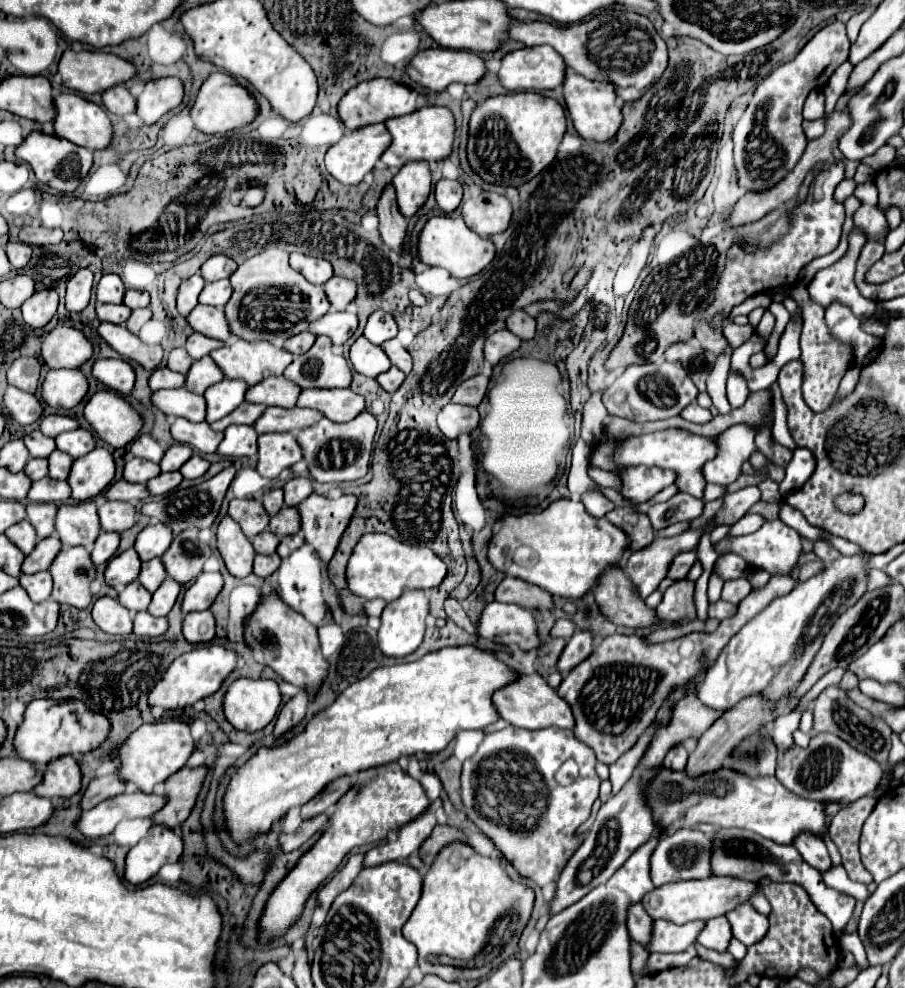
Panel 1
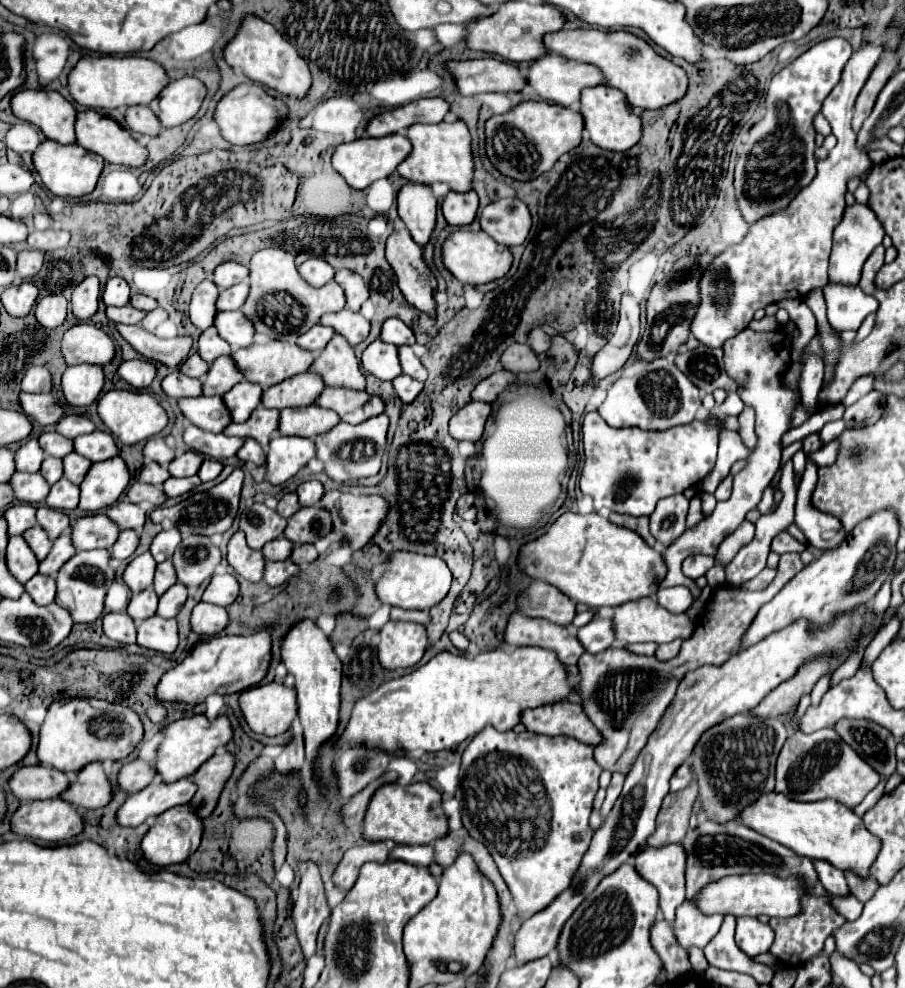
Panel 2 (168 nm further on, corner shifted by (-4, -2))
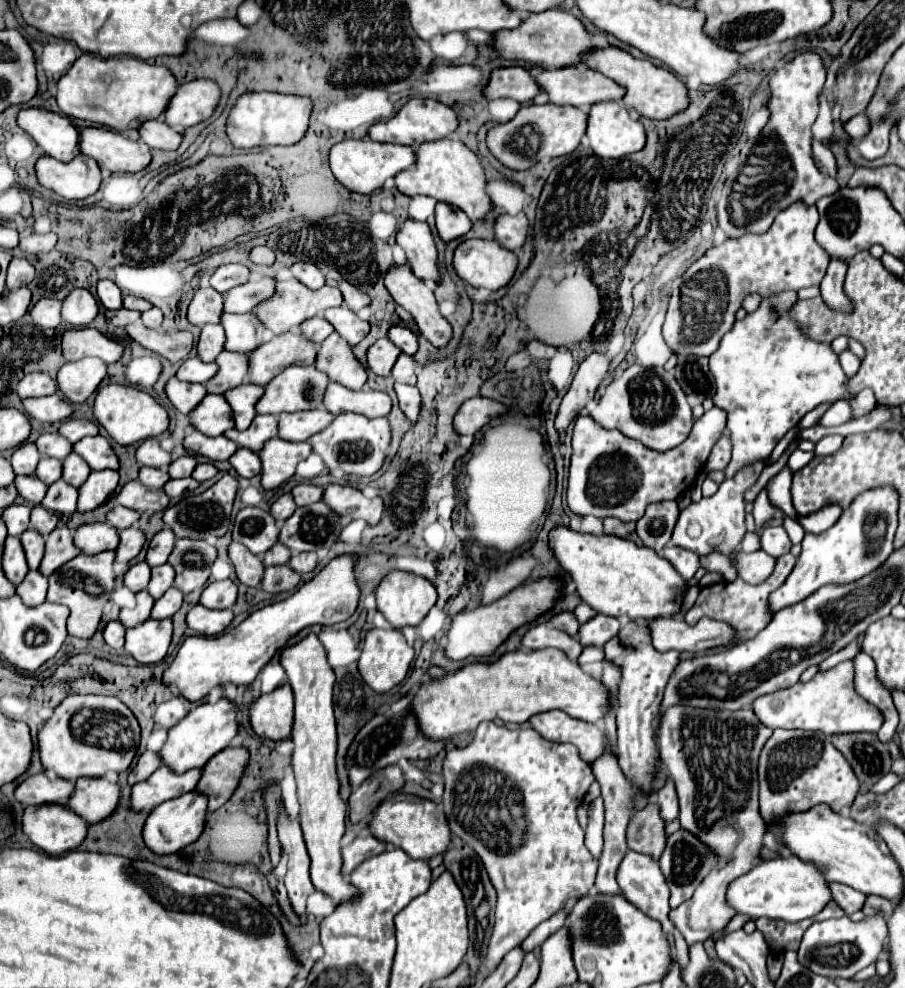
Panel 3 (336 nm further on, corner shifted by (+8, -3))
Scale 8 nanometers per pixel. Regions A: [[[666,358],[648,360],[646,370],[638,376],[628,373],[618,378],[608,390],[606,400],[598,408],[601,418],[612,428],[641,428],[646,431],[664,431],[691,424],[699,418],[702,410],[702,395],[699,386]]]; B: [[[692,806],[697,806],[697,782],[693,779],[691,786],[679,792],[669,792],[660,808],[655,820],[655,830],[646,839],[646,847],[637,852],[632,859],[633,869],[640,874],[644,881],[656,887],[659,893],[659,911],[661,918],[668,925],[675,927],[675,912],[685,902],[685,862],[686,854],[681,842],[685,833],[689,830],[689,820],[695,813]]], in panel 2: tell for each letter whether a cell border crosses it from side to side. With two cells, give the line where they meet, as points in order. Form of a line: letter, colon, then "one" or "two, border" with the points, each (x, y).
A: one
B: two, border (647, 845), (652, 847), (659, 847), (667, 843), (678, 843), (680, 845)

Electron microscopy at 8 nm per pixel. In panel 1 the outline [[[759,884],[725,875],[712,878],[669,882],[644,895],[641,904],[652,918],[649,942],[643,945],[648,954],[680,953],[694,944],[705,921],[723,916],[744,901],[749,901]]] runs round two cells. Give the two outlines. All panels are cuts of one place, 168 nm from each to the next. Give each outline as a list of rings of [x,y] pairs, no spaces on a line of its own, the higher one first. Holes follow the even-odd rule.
[[[715,875],[712,878],[669,882],[663,884],[662,887],[655,887],[644,895],[641,904],[652,921],[662,919],[675,922],[675,924],[685,924],[695,920],[707,921],[715,916],[723,916],[744,901],[749,901],[759,888],[756,882]]]
[[[662,919],[653,921],[649,942],[643,947],[648,954],[684,952],[697,940],[703,926],[703,920],[685,924],[675,924]]]

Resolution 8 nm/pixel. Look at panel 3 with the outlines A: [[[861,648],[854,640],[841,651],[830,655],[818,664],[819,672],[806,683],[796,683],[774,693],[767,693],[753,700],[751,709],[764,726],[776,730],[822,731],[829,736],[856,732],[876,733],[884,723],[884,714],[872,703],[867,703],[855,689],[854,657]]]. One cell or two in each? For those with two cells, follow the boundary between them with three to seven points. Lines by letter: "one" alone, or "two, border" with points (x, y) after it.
A: two, border (852, 660), (850, 658), (843, 660), (831, 668), (819, 672)

